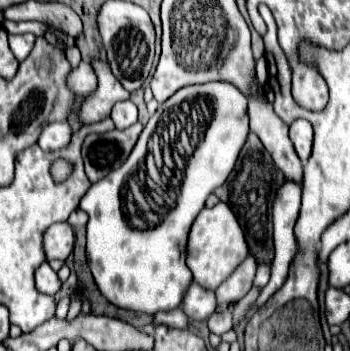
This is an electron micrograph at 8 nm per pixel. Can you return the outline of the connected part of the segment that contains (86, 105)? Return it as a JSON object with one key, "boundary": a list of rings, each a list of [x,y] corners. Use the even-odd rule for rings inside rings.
{"boundary":[[[91,60],[91,66],[97,74],[97,88],[87,94],[79,106],[79,120],[81,124],[95,124],[109,118],[111,108],[119,100],[127,100],[129,92],[121,86],[121,82],[113,76],[107,60]]]}

